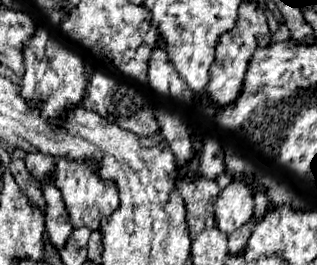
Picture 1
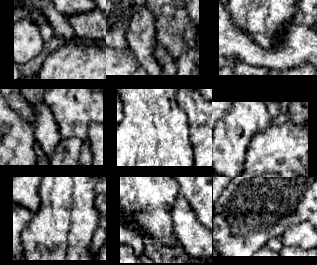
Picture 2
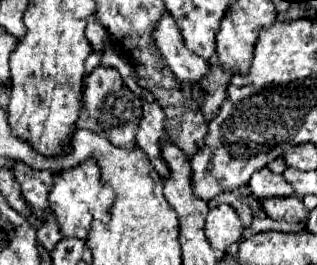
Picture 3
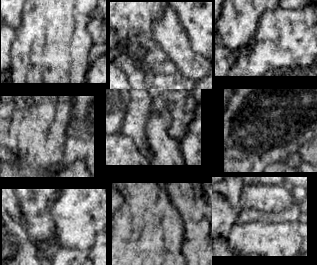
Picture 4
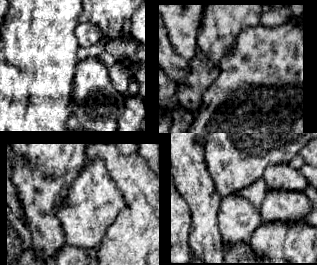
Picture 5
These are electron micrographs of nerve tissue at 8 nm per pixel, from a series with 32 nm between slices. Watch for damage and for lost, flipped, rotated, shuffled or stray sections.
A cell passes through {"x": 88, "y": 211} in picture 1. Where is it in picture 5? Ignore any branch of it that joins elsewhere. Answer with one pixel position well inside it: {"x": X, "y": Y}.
{"x": 93, "y": 202}

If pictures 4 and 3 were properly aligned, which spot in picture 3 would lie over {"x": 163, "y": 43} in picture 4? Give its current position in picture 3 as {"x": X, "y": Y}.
{"x": 159, "y": 42}

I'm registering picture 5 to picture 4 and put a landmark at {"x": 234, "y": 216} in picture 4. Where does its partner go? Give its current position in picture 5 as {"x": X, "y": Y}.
{"x": 256, "y": 223}

